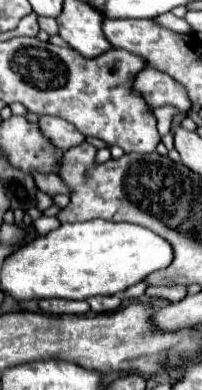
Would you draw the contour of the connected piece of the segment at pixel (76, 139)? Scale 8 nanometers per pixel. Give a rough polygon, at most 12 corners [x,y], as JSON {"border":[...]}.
{"border":[[40,116],[38,126],[58,148],[86,140],[70,122]]}

